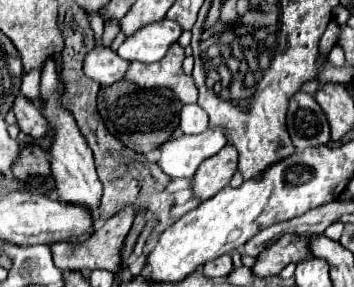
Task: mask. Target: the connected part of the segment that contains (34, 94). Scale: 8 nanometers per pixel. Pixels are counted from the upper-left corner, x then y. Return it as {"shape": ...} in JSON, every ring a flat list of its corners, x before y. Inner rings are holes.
{"shape":[[31,71,23,75,23,85,21,85,21,95,27,97,31,103,39,101,39,79,41,73,39,71]]}

